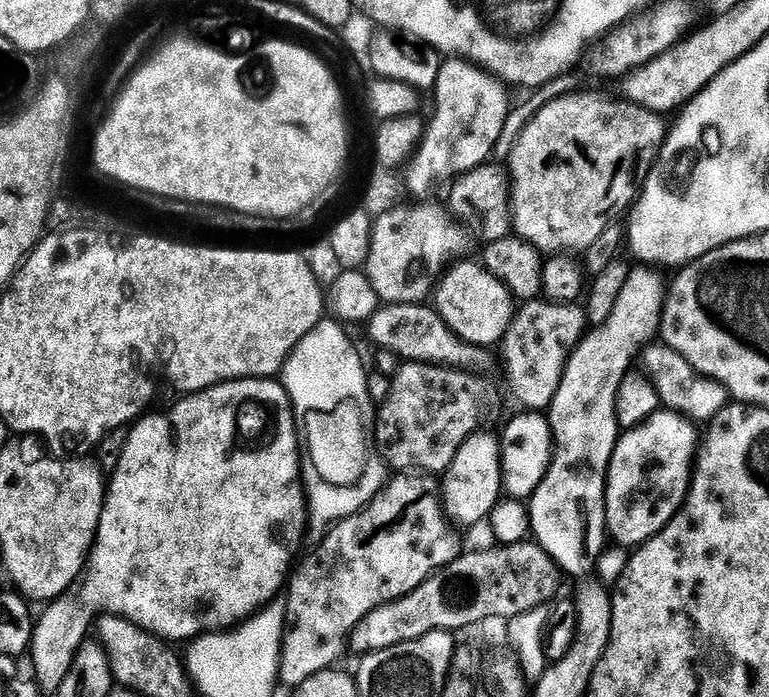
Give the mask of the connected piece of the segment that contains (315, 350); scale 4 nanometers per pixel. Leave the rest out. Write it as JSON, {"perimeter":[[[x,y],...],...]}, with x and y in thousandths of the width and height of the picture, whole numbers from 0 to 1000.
{"perimeter":[[[423,456],[414,468],[408,468],[408,473],[403,473],[403,479],[398,479],[398,485],[393,485],[393,491],[388,491],[385,501],[375,511],[367,529],[367,549],[375,562],[375,570],[380,572],[381,587],[432,585],[432,580],[442,580],[447,568],[463,568],[463,562],[479,562],[476,527],[473,528],[472,519],[468,518],[456,485],[446,473],[449,475],[436,458]]]}

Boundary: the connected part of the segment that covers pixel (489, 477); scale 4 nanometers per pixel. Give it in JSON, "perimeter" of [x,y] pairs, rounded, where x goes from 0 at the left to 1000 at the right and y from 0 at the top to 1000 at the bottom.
{"perimeter":[[[633,617],[611,627],[590,651],[583,676],[576,679],[577,729],[584,743],[601,753],[616,755],[636,742],[645,723],[653,717],[654,674],[651,671],[651,633]]]}

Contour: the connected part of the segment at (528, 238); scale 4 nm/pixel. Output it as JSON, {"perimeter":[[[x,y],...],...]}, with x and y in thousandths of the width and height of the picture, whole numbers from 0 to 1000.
{"perimeter":[[[739,138],[731,143],[718,143],[709,155],[697,161],[697,168],[676,189],[676,197],[666,207],[666,220],[661,224],[661,241],[666,245],[663,255],[663,287],[666,281],[666,321],[671,326],[670,337],[697,356],[704,364],[733,364],[728,362],[759,362],[770,356],[785,339],[791,320],[801,303],[815,306],[830,286],[830,271],[835,260],[843,254],[848,237],[858,221],[866,194],[865,168],[856,161],[847,161],[828,149],[818,149],[810,141],[802,143],[783,143],[778,138]]]}

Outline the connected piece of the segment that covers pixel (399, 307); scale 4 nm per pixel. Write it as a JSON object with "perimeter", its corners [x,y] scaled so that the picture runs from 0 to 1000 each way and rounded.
{"perimeter":[[[550,433],[538,436],[503,436],[492,443],[481,458],[476,461],[479,482],[490,494],[490,501],[508,505],[511,511],[525,519],[542,522],[570,522],[573,525],[609,525],[622,505],[620,495],[607,494],[603,486],[585,475],[583,465],[572,455],[566,440],[557,442]]]}

